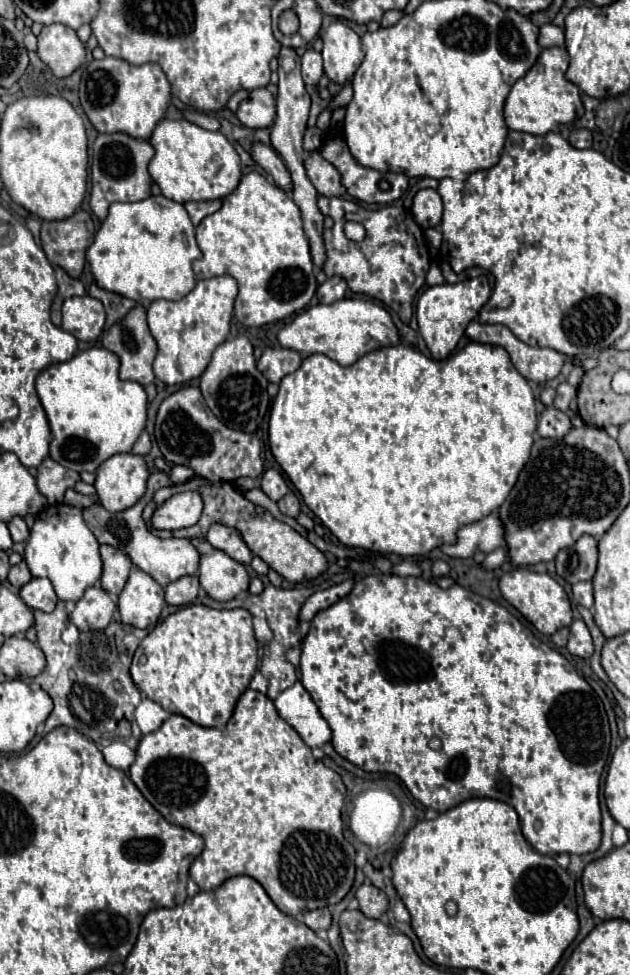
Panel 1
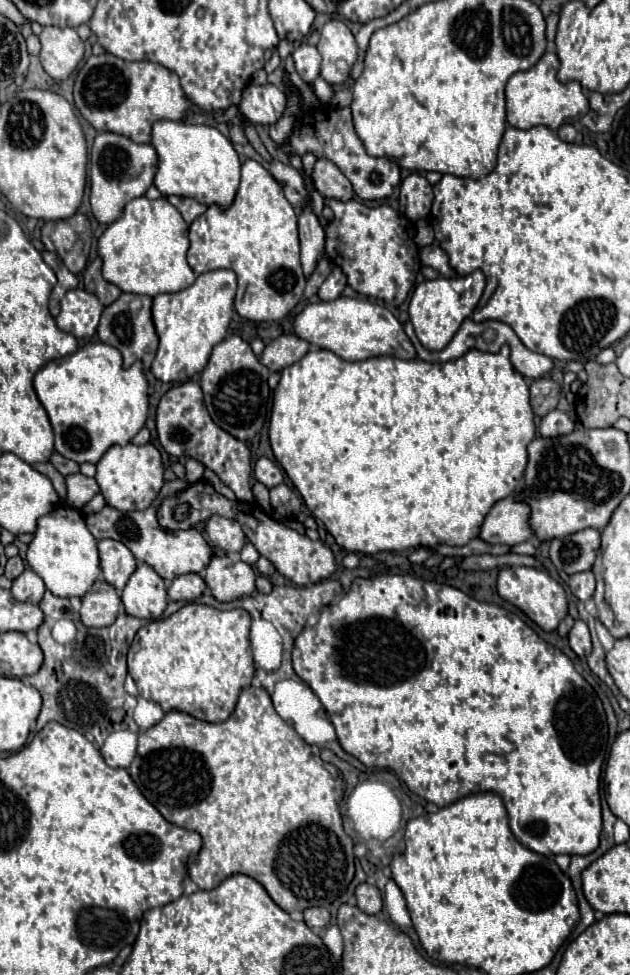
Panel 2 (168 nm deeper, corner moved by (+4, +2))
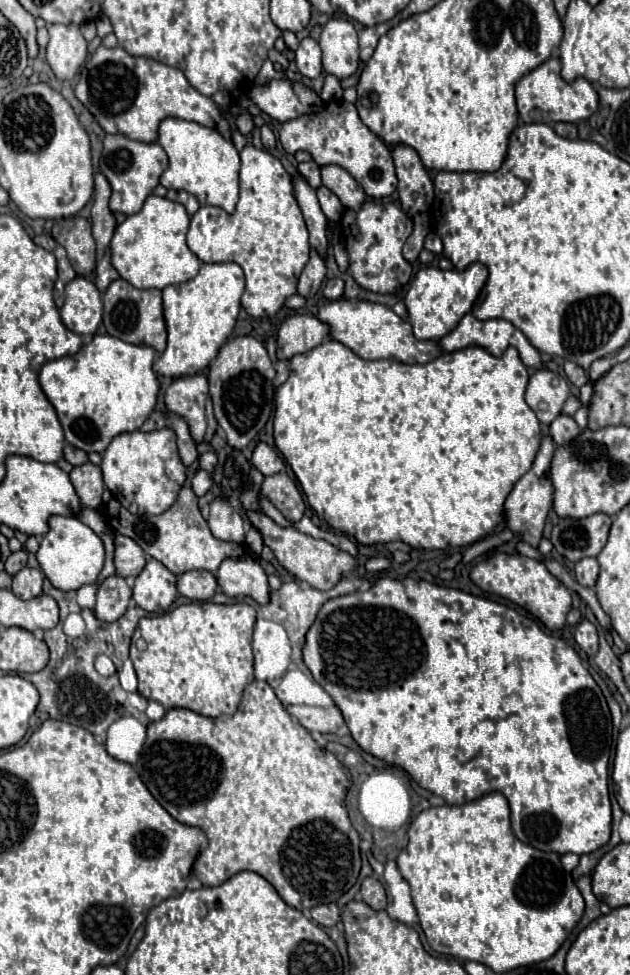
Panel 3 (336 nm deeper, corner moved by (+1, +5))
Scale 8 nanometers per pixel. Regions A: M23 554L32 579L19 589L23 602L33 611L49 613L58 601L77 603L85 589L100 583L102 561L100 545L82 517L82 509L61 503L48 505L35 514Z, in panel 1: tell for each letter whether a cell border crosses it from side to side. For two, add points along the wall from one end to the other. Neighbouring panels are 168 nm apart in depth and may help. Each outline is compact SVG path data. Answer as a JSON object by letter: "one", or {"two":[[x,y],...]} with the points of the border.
{"A":{"two":[[32,577],[46,577],[58,600]]}}

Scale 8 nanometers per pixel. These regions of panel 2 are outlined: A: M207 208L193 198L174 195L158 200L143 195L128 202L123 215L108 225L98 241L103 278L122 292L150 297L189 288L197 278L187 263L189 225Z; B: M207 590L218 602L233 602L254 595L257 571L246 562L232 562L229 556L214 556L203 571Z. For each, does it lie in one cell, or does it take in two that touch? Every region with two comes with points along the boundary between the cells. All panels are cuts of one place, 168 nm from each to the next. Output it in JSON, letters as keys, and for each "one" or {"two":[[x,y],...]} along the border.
{"A":{"two":[[167,197],[166,199],[188,225]]},"B":"one"}

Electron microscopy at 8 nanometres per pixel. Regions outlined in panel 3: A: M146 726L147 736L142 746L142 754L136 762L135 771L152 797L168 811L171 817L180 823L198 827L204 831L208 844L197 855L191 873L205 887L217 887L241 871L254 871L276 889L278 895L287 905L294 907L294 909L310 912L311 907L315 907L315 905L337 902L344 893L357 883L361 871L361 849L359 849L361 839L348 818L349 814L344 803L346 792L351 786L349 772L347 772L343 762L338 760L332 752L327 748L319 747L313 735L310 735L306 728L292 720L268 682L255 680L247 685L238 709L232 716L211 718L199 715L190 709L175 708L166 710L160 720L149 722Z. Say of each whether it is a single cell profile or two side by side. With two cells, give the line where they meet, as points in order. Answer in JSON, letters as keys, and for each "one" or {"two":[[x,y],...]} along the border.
{"A":"one"}

